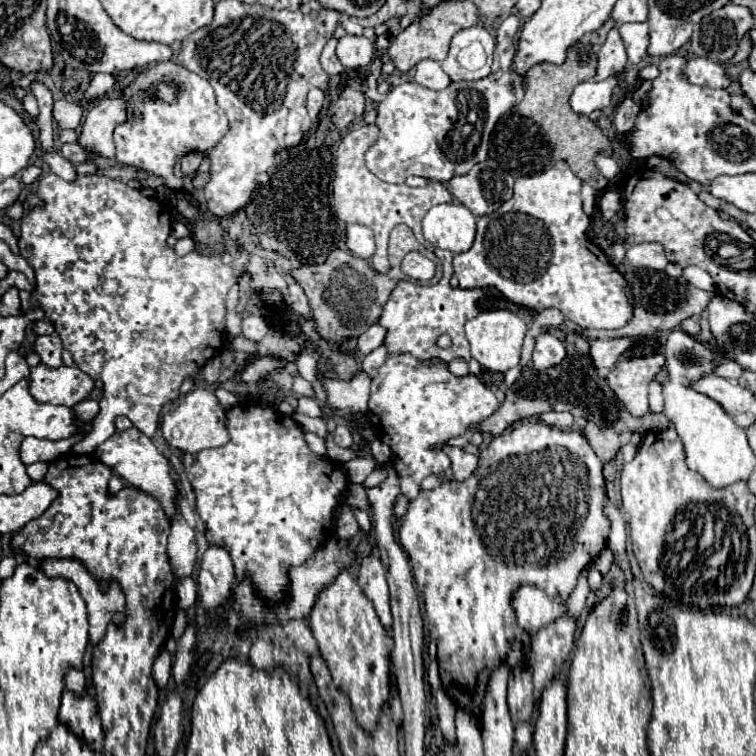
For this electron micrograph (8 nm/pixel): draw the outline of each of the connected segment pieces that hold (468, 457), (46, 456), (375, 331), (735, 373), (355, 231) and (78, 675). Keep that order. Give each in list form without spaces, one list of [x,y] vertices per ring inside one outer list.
[[[444,446],[441,450],[447,452],[447,456],[451,458],[451,468],[453,468],[455,480],[465,480],[475,472],[475,468],[477,468],[475,454],[469,454],[463,448],[453,448],[453,446]]]
[[[77,434],[75,438],[67,438],[67,440],[39,440],[39,438],[25,438],[21,444],[21,462],[23,464],[33,464],[33,462],[53,462],[55,458],[67,454],[71,450],[71,446],[83,438],[81,434]]]
[[[373,324],[371,328],[367,328],[359,338],[357,338],[357,348],[363,352],[363,354],[369,354],[373,352],[375,348],[379,348],[383,344],[383,338],[385,338],[385,330],[379,326],[379,324]]]
[[[727,362],[725,366],[721,364],[719,370],[717,370],[719,376],[725,376],[725,378],[739,378],[741,376],[741,366],[735,364],[735,362]]]
[[[361,224],[347,226],[347,248],[359,258],[371,258],[375,252],[373,232]]]
[[[75,668],[67,670],[65,688],[71,690],[71,692],[75,692],[75,694],[81,694],[81,692],[85,690],[85,676],[83,676],[83,672],[79,672],[79,670],[75,670]]]

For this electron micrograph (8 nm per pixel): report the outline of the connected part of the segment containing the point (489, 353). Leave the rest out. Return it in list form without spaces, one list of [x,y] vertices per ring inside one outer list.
[[[509,310],[481,312],[479,316],[475,316],[473,320],[469,320],[465,324],[465,332],[467,332],[467,340],[471,344],[471,356],[483,366],[484,370],[507,372],[509,368],[519,364],[521,346],[523,346],[527,326],[517,314],[513,314]]]

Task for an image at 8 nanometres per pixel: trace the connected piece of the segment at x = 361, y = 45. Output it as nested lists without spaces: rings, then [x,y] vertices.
[[[343,36],[337,44],[337,58],[345,68],[367,68],[375,50],[375,42],[365,36]]]

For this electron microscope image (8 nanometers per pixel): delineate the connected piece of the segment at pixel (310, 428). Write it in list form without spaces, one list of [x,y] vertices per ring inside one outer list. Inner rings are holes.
[[[293,414],[291,418],[295,418],[295,422],[297,422],[305,432],[315,432],[315,434],[319,434],[321,438],[325,438],[327,426],[325,426],[325,420],[323,420],[323,418],[311,418],[311,416],[305,416],[305,414]]]

